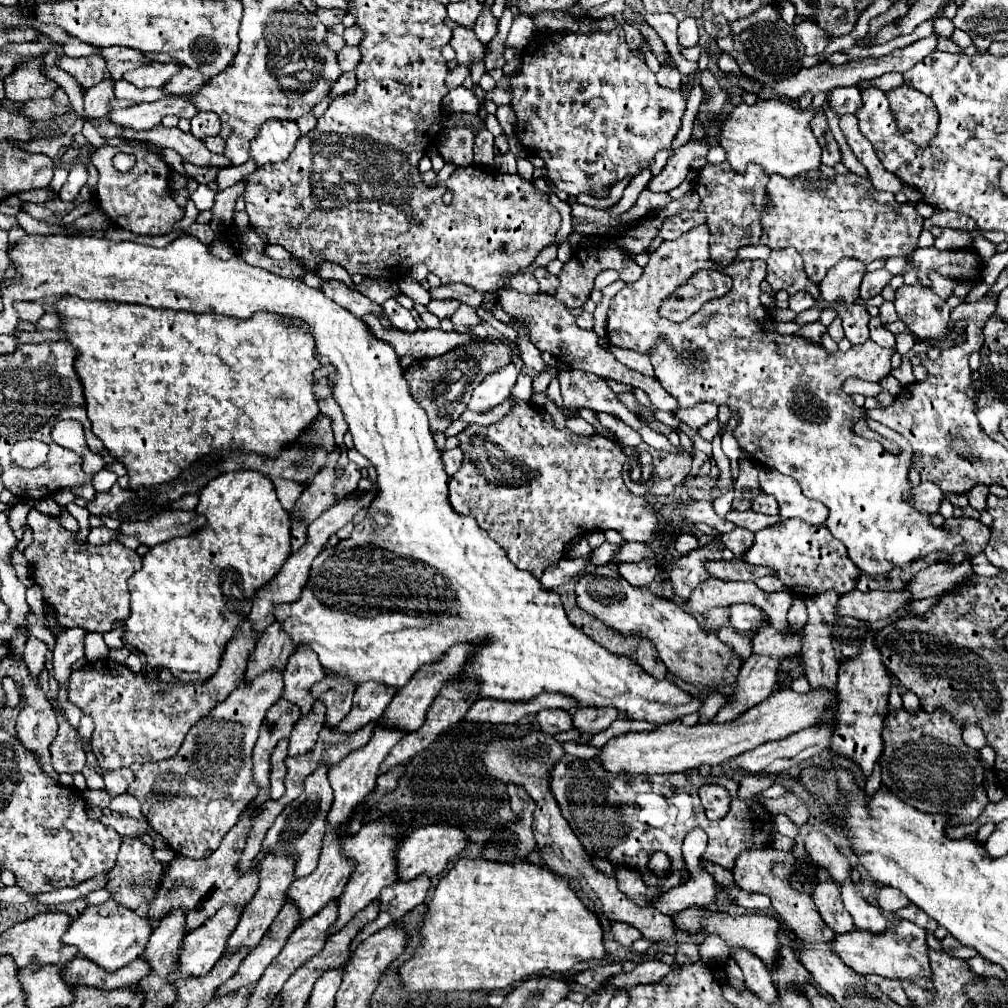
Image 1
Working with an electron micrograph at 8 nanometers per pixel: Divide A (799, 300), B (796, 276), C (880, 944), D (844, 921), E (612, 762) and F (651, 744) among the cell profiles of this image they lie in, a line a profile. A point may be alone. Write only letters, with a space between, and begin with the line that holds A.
A
B
C
D
E F

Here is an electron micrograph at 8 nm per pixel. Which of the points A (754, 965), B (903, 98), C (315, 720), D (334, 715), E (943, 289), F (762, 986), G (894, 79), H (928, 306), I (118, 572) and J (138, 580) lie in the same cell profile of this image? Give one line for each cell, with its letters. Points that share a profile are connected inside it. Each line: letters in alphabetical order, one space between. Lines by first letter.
A F
B
C
D
E
G
H
I
J

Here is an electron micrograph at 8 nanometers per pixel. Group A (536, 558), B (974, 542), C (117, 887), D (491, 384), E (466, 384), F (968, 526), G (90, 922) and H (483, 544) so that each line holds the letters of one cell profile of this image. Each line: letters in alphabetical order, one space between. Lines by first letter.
A
B F
C
D
E
G
H

